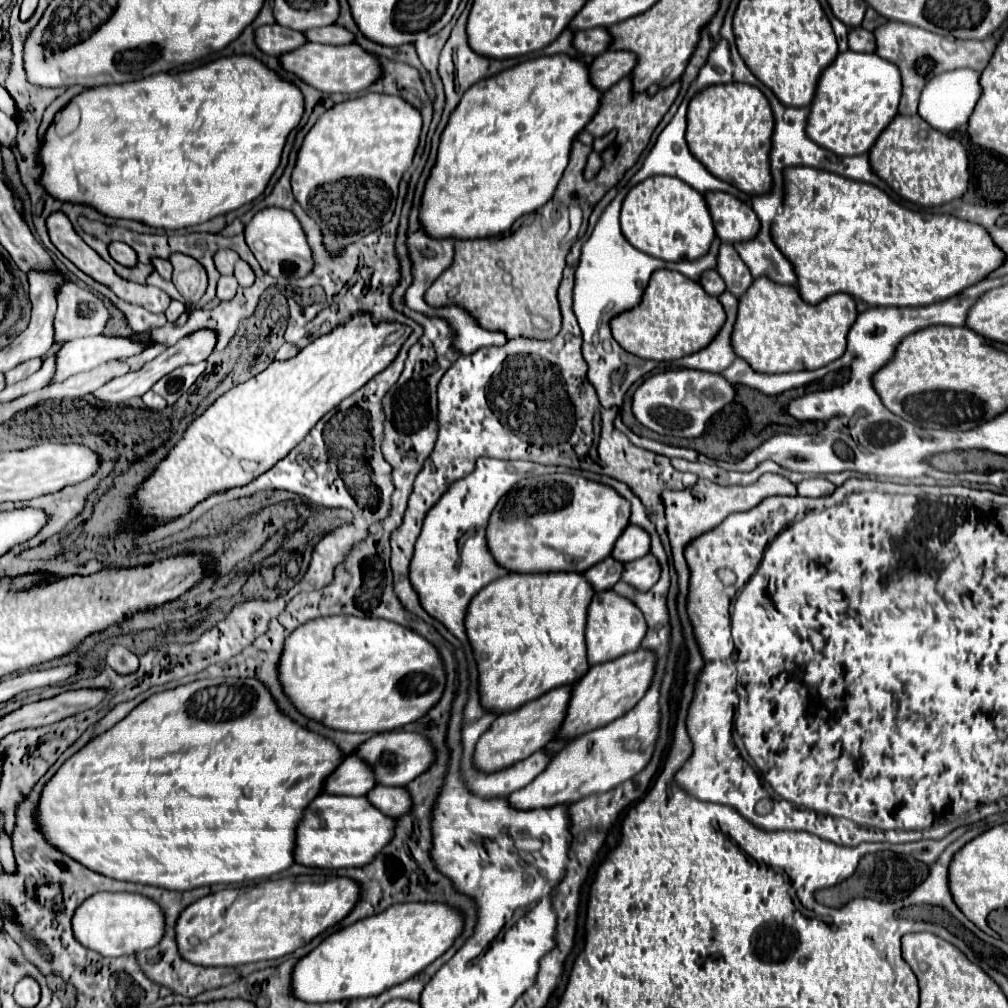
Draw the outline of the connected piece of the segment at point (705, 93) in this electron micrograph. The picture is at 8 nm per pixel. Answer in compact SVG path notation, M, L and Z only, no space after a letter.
M742 82L708 86L690 100L686 118L688 148L692 156L708 168L708 172L750 196L766 194L772 188L768 152L774 116L766 96L756 86Z

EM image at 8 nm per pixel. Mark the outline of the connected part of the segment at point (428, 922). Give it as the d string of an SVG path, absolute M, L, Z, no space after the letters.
M394 904L380 916L368 916L360 924L332 932L300 958L292 970L290 994L310 1004L378 996L442 956L462 932L462 924L460 912L448 904Z

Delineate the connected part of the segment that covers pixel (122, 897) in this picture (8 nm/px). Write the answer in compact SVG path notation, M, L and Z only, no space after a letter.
M100 892L92 894L88 900L84 900L84 904L80 904L80 908L76 908L72 916L72 932L88 950L102 956L128 956L160 942L160 936L164 934L164 914L160 906L146 896L128 892Z

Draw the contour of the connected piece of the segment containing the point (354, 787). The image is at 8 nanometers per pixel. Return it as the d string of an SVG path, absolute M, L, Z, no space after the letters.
M346 756L340 764L340 768L336 768L336 772L332 772L332 776L328 776L328 780L324 780L324 792L328 794L344 794L344 796L364 796L368 790L374 788L374 774L372 770L356 756Z

